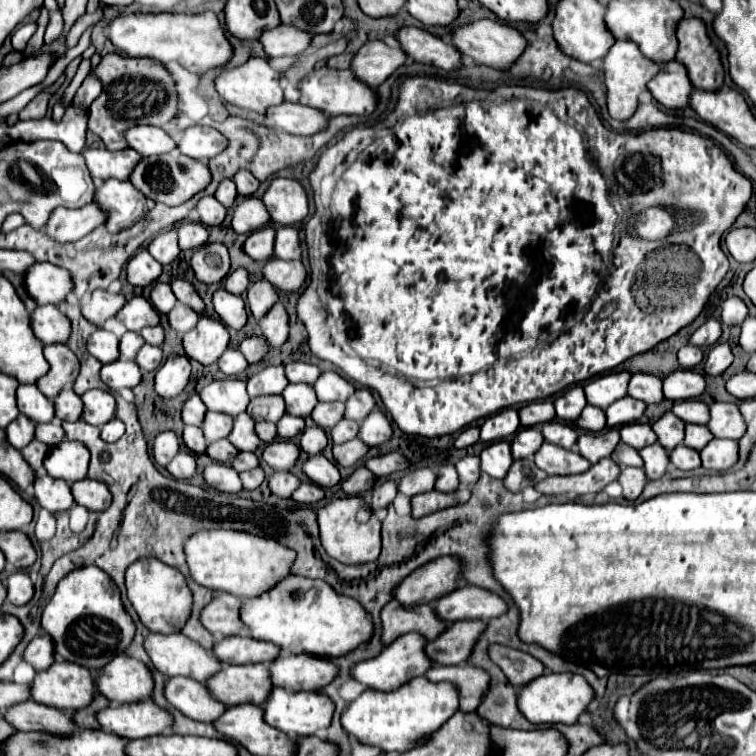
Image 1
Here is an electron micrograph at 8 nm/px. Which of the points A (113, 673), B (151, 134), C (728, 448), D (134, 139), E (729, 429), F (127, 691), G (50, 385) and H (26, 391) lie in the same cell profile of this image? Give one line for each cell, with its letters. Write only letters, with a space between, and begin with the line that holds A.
A F
B D
C
E
G
H

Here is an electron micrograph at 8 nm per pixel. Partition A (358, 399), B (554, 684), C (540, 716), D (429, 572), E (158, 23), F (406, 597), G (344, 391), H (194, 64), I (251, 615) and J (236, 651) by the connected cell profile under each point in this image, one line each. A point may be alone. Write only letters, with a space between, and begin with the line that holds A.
A
B C
D F
E H
G
I
J

